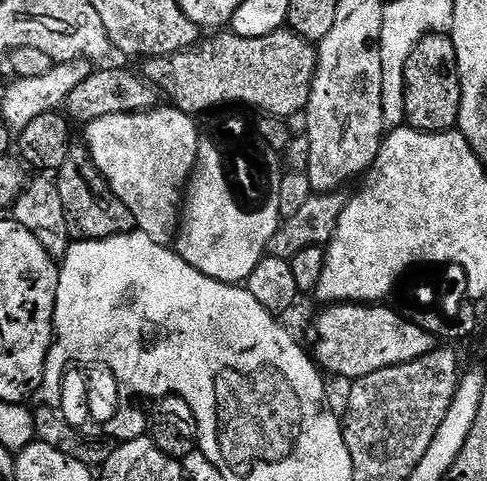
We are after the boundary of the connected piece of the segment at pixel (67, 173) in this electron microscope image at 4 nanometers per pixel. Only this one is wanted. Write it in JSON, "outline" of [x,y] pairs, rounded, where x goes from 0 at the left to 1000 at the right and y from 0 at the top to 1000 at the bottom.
{"outline":[[[146,299],[140,331],[117,353],[115,374],[123,416],[131,420],[140,480],[152,501],[211,501],[224,493],[273,484],[283,476],[271,439],[263,439],[263,430],[255,430],[255,422],[246,422],[242,407],[226,395],[214,364],[177,316],[175,299]]]}

